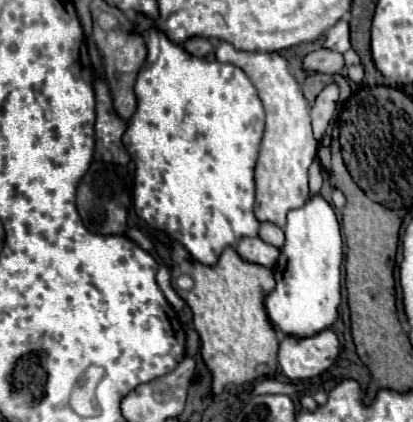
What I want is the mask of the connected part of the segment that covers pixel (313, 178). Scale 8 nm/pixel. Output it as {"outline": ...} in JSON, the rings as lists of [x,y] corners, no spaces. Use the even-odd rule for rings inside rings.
{"outline":[[[315,160],[313,166],[309,168],[309,198],[313,198],[315,194],[319,194],[321,184],[323,184],[323,174],[321,174],[321,166],[319,166],[319,162]]]}

